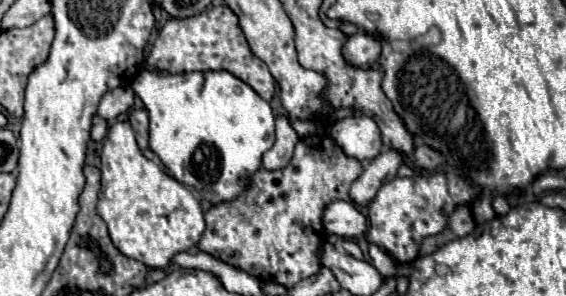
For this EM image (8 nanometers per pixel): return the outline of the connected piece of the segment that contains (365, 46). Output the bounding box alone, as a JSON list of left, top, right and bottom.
[344,31,382,69]

